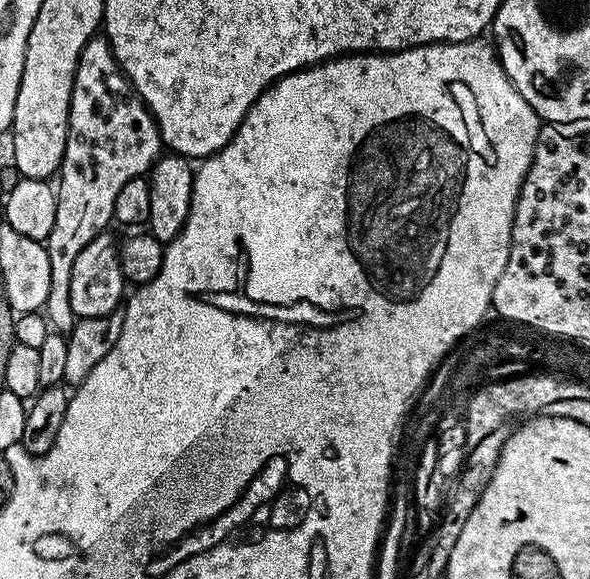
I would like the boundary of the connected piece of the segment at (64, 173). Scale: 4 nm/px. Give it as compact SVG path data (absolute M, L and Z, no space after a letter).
M94 35L85 44L77 60L77 70L73 73L73 90L69 100L69 124L71 128L67 131L67 143L59 170L61 182L56 182L55 185L57 191L55 227L51 227L51 235L45 245L47 259L51 263L51 291L47 291L43 310L43 316L50 326L64 335L73 332L75 318L71 311L71 267L75 267L79 251L83 251L83 247L87 247L91 239L95 239L110 228L115 195L119 195L123 183L136 177L145 177L163 153L159 127L151 111L143 103L143 99L133 90L133 84L122 73L111 43L104 35Z

